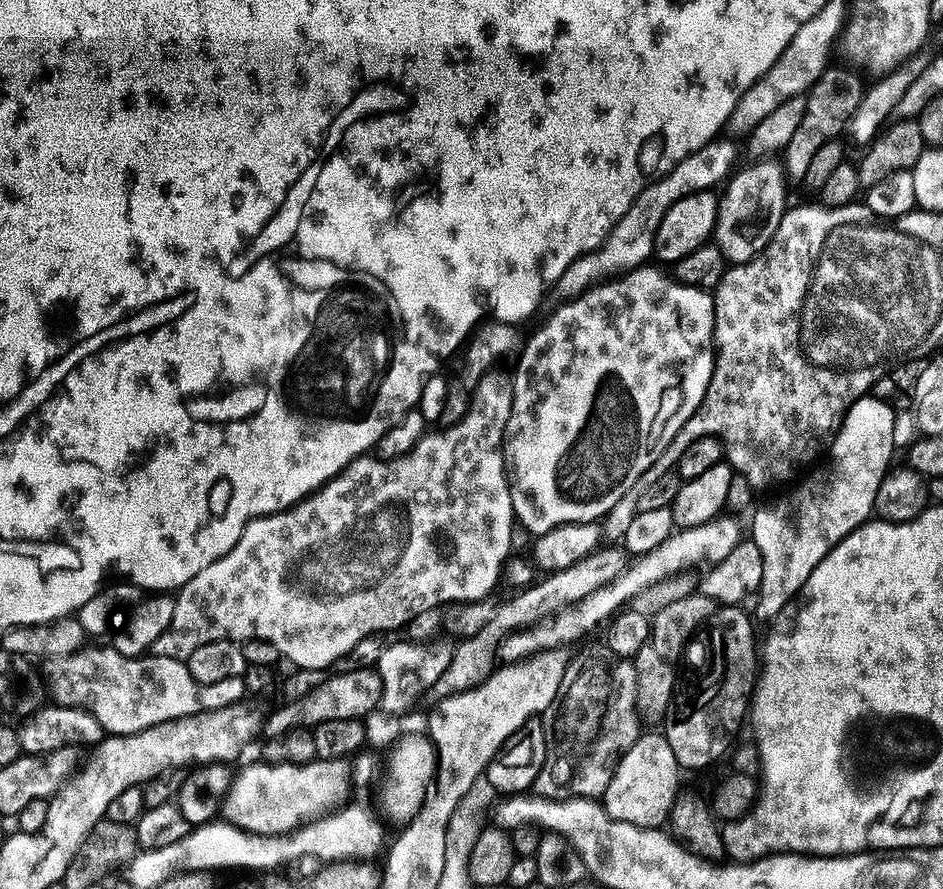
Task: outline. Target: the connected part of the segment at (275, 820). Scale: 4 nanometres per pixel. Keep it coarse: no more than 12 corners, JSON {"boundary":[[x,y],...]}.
{"boundary":[[353,761],[259,762],[231,777],[222,816],[254,836],[314,823],[354,795]]}

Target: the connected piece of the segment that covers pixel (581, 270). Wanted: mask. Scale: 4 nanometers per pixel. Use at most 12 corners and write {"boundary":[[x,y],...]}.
{"boundary":[[720,138],[645,184],[592,252],[556,279],[575,298],[653,255],[656,224],[715,189],[736,148]]}

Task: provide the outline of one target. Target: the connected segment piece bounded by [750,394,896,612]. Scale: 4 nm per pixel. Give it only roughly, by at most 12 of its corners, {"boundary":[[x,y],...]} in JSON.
{"boundary":[[866,395],[821,472],[752,516],[756,608],[778,612],[868,523],[896,412]]}

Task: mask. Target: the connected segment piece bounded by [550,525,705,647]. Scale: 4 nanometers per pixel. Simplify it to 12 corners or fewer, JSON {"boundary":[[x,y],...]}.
{"boundary":[[685,528],[551,617],[558,647],[611,619],[647,585],[705,561]]}

